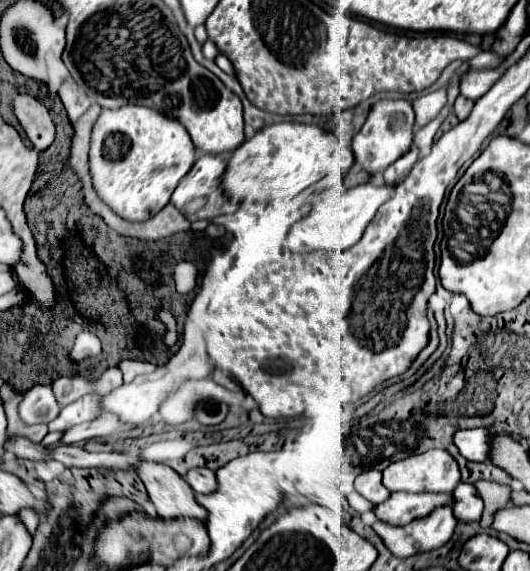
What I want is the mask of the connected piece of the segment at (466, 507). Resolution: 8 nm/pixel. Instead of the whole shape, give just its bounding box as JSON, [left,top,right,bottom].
[454,484,482,522]

